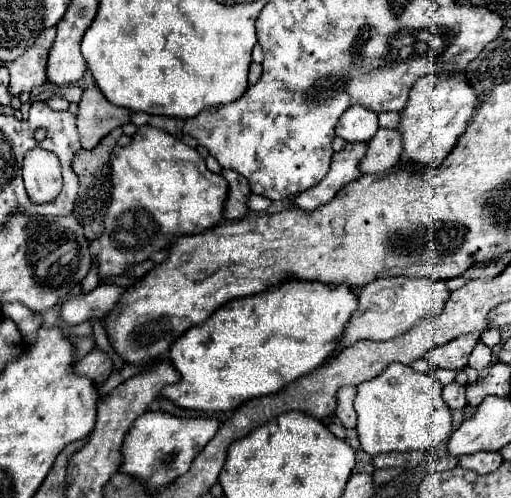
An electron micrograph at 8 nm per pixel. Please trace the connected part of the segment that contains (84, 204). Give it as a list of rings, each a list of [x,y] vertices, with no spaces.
[[[115,128],[111,134],[107,134],[107,138],[103,138],[103,142],[99,142],[95,148],[91,150],[79,150],[79,154],[75,156],[73,162],[73,170],[79,176],[81,188],[79,188],[79,198],[77,198],[77,206],[75,206],[75,214],[77,218],[81,218],[83,226],[85,226],[85,234],[89,240],[99,238],[99,234],[103,234],[105,230],[105,212],[111,200],[111,154],[113,148],[117,146],[119,136],[123,134],[121,128]]]

